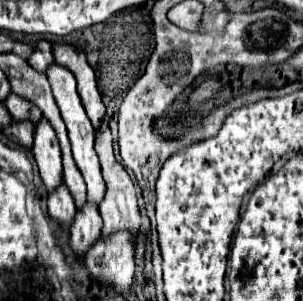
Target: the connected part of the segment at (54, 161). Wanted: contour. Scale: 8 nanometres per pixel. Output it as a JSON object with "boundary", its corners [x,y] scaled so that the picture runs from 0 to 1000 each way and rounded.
{"boundary":[[[132,392],[132,405],[119,412],[106,512],[119,525],[139,605],[152,611],[158,638],[178,631],[205,605],[205,525],[185,439],[145,392]]]}

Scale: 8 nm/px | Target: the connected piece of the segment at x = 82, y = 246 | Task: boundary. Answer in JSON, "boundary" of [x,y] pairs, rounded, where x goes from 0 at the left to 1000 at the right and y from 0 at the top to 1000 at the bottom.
{"boundary":[[[284,671],[264,698],[251,698],[251,718],[231,751],[238,831],[257,844],[277,844],[330,784],[330,764],[337,764],[337,724],[330,724],[323,684],[304,671]]]}

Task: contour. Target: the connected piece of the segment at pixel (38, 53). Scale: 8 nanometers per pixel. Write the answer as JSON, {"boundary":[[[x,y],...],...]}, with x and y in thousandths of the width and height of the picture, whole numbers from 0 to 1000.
{"boundary":[[[125,133],[125,146],[112,153],[106,166],[106,186],[92,193],[92,213],[132,239],[152,239],[158,213],[178,206],[178,186],[172,186],[172,159],[165,159],[165,140],[158,133]]]}

